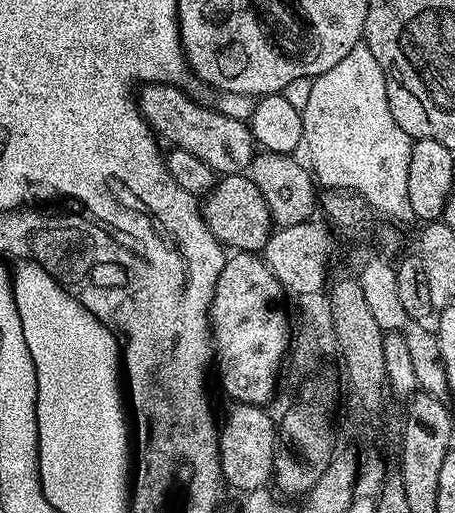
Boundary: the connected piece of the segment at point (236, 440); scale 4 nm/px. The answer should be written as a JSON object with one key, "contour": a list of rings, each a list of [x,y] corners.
{"contour":[[[246,402],[230,405],[225,426],[220,427],[221,477],[237,490],[250,492],[261,487],[268,487],[273,477],[273,460],[279,449],[279,430],[275,418],[268,414],[268,409],[252,406]]]}

